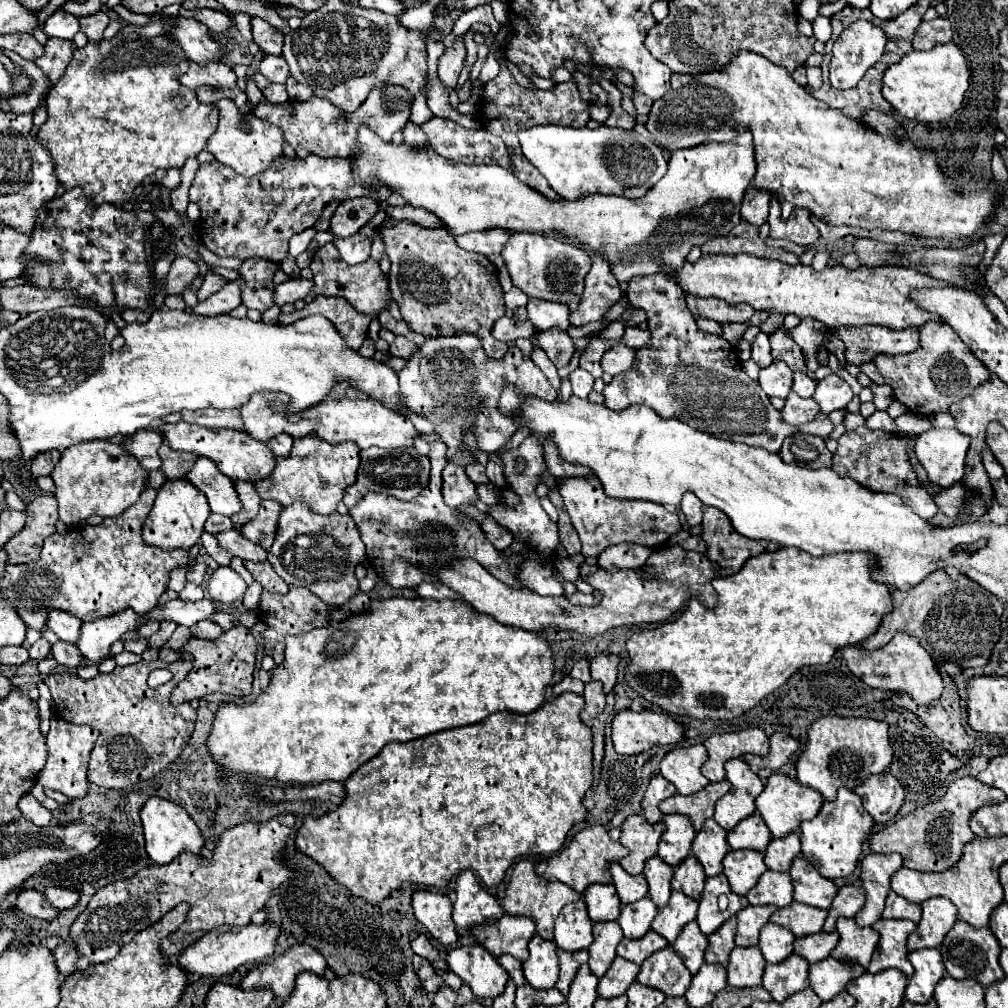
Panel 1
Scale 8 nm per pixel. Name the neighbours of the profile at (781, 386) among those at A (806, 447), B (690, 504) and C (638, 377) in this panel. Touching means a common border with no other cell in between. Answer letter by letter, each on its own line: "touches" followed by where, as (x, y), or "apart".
A: apart
B: apart
C: touches (762, 389)

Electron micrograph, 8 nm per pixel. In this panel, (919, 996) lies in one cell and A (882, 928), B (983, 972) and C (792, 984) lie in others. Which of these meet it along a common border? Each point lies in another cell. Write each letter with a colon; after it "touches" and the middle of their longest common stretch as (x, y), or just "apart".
A: touches (911, 965)
B: touches (942, 961)
C: apart

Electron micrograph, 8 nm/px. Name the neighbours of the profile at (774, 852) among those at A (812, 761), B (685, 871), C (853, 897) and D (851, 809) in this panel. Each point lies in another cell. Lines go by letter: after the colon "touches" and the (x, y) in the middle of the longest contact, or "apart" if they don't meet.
A: apart
B: apart
C: apart
D: touches (800, 842)

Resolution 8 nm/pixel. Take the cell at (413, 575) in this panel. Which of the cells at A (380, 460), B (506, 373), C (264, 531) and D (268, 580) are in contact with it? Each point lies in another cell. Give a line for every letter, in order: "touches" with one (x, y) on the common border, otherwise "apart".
A: touches (396, 497)
B: touches (446, 449)
C: apart
D: apart

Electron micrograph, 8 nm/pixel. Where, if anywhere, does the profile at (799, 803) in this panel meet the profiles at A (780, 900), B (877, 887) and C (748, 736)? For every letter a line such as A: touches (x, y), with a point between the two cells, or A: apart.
A: apart
B: apart
C: apart

